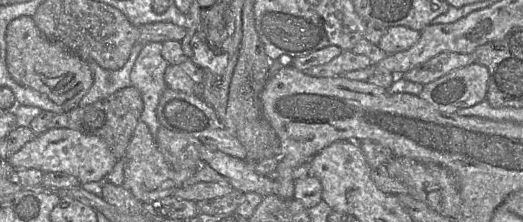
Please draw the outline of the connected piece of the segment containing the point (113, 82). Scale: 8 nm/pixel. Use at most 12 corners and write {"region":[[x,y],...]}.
{"region":[[144,44],[134,45],[126,64],[106,70],[86,61],[93,84],[78,107],[131,86],[130,74]]}

